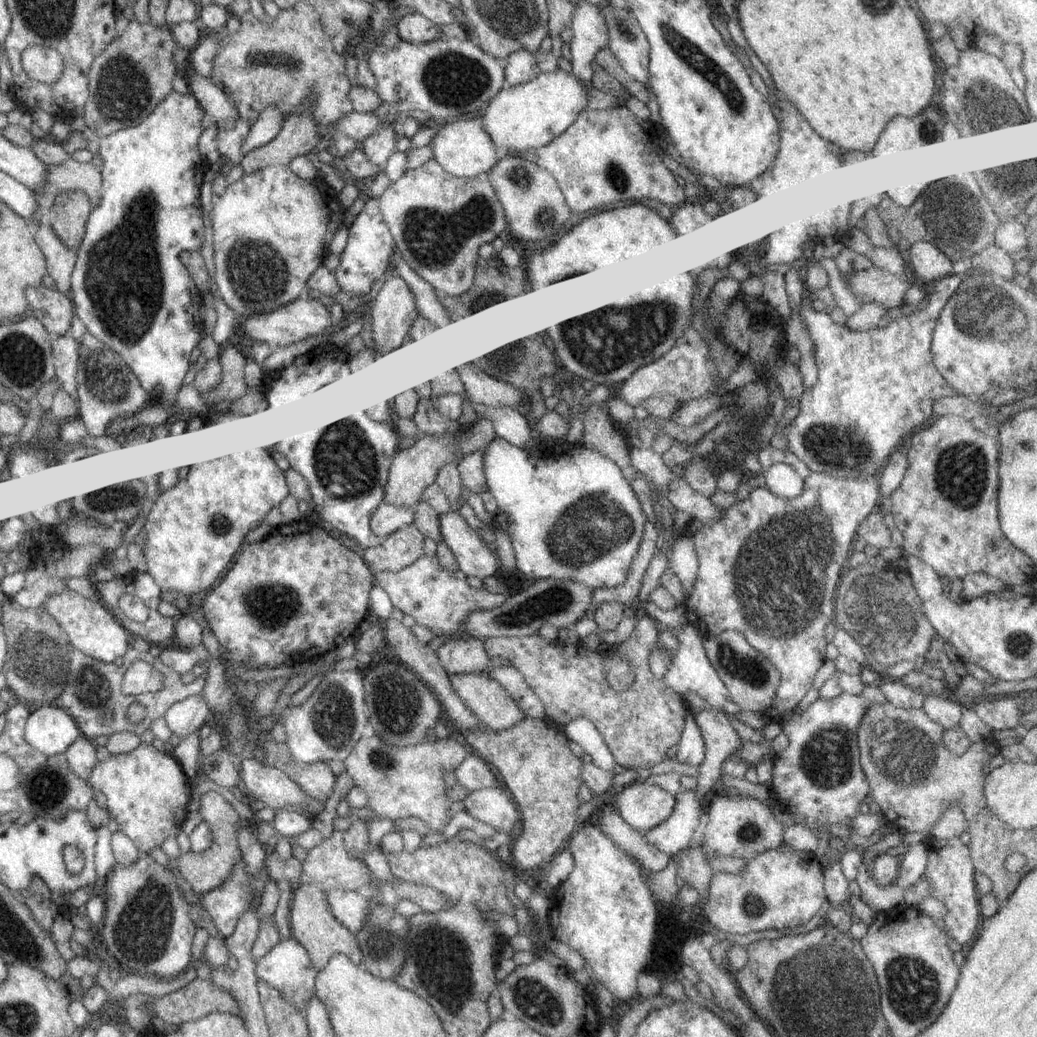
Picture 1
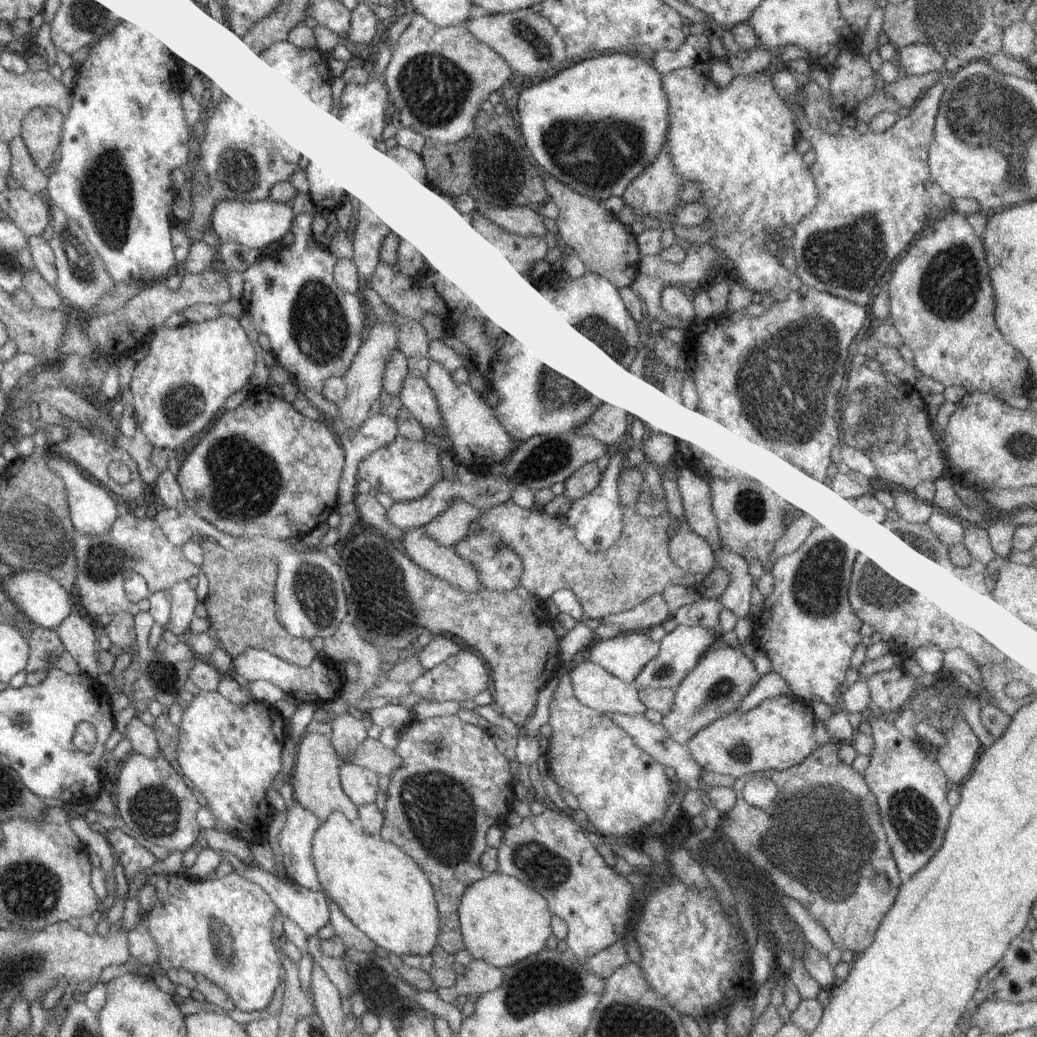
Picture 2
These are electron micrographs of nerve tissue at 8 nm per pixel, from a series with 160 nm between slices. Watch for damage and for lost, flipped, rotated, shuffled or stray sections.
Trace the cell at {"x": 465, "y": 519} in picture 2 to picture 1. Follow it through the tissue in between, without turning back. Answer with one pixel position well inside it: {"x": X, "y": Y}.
{"x": 468, "y": 655}

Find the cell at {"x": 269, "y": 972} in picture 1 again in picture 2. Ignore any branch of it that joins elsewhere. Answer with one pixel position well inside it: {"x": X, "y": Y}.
{"x": 296, "y": 842}

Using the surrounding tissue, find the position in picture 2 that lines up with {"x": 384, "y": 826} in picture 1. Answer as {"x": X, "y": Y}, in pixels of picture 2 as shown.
{"x": 368, "y": 702}

